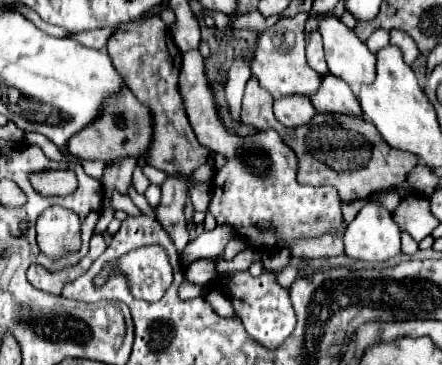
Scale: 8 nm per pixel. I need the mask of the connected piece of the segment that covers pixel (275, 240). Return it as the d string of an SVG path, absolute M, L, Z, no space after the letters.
M189 50L183 54L183 64L181 64L181 74L179 74L179 88L183 96L183 106L187 110L187 118L197 134L197 140L207 146L211 152L219 152L227 158L227 164L215 174L213 178L213 196L209 204L209 212L215 216L217 224L227 224L231 226L241 238L249 240L251 248L255 250L271 250L271 248L291 248L297 238L317 238L323 234L337 234L343 236L347 224L341 216L341 200L339 194L333 186L301 186L295 176L297 176L297 156L295 152L283 142L283 138L275 130L263 130L255 132L249 138L241 138L237 134L227 132L223 122L217 116L215 108L215 98L207 86L205 78L205 60L199 54L199 50Z

